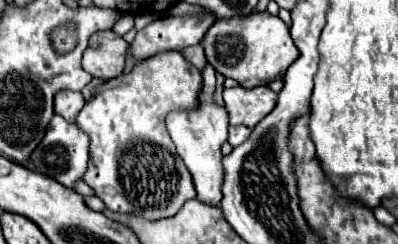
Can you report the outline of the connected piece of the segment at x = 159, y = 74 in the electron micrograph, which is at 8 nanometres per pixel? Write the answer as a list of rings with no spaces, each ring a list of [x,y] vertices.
[[[167,51],[153,59],[147,59],[145,63],[137,63],[131,73],[121,75],[119,79],[109,79],[93,91],[91,101],[87,101],[77,115],[77,125],[91,139],[89,167],[83,175],[83,181],[95,191],[95,195],[107,205],[107,209],[127,215],[139,215],[147,221],[157,221],[173,217],[187,199],[195,197],[191,173],[187,171],[183,159],[175,153],[173,141],[165,127],[165,119],[171,111],[195,109],[199,103],[201,87],[201,71],[185,61],[179,51]]]

